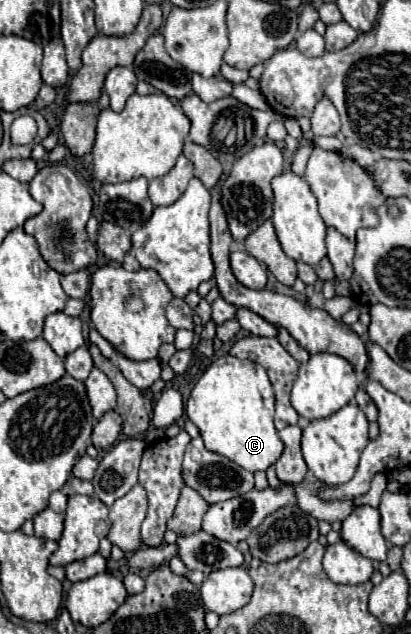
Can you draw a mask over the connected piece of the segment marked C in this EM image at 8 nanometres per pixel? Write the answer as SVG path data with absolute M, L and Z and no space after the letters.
M231 354L219 356L201 374L185 404L187 418L199 428L205 448L229 458L249 472L267 470L283 454L283 442L273 424L275 394L263 366Z

